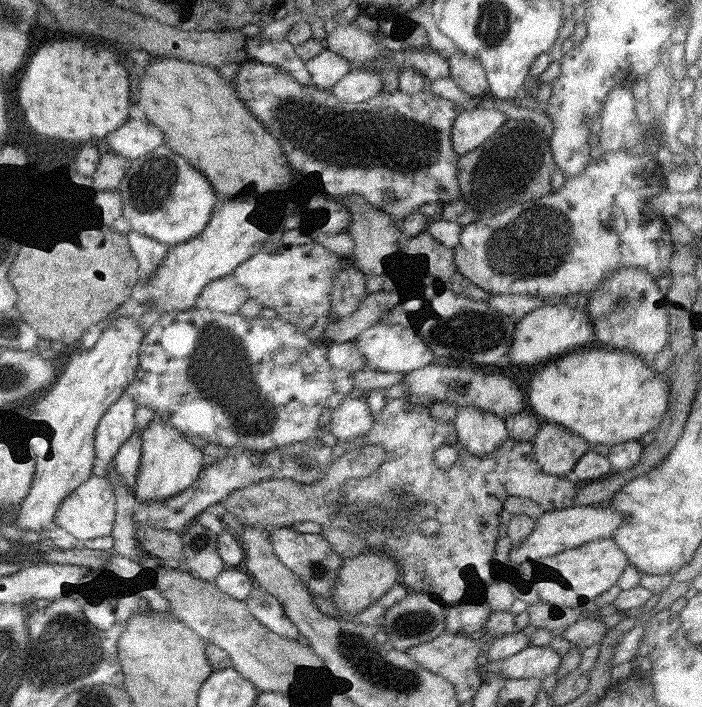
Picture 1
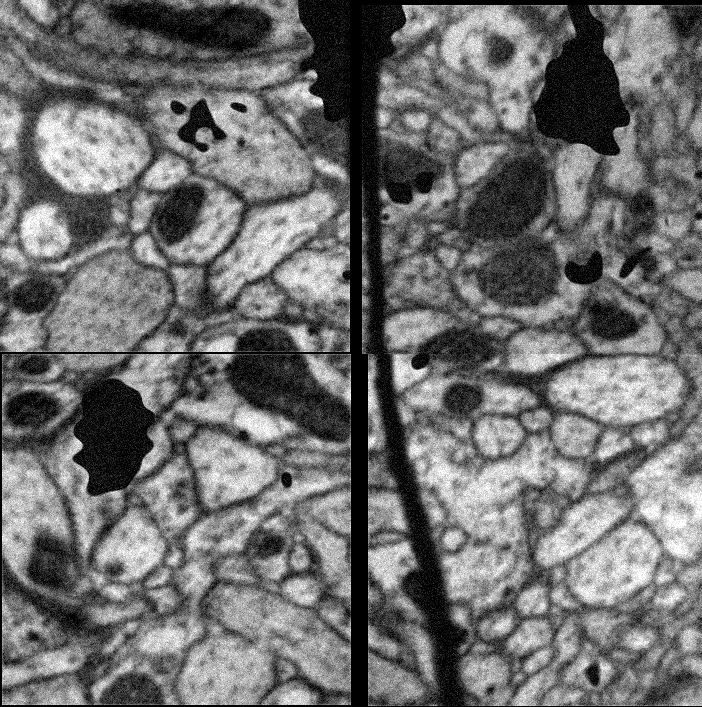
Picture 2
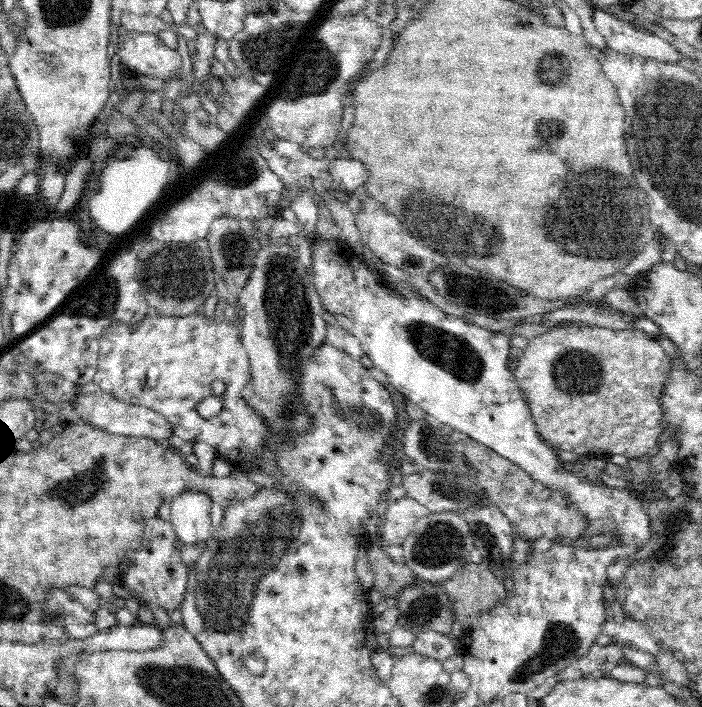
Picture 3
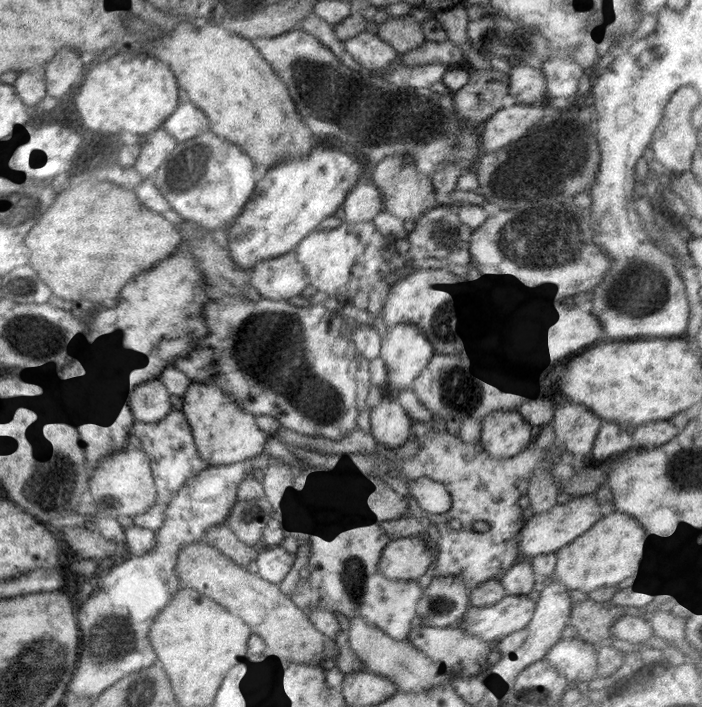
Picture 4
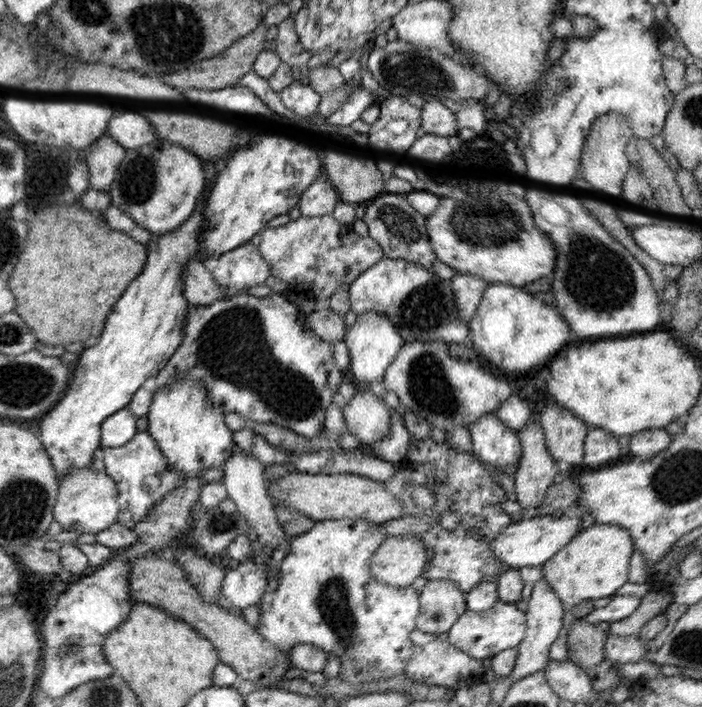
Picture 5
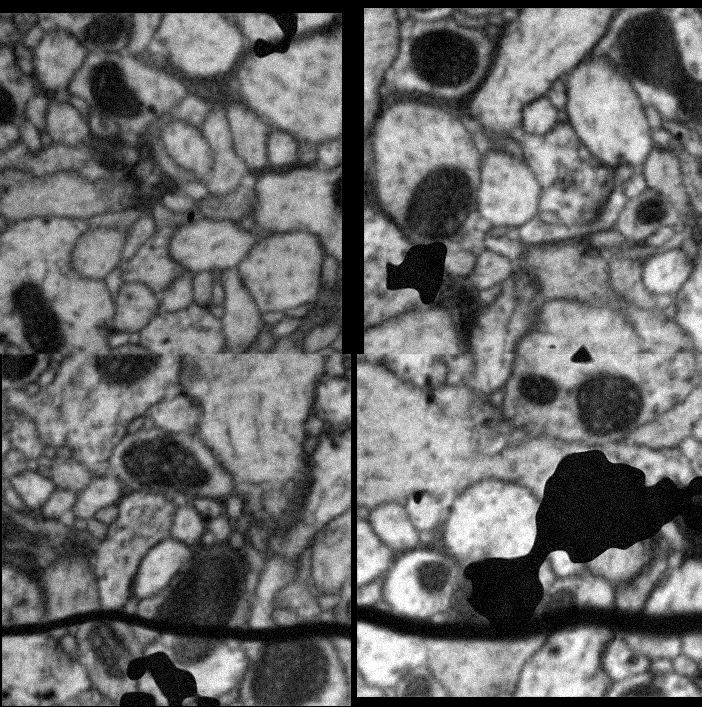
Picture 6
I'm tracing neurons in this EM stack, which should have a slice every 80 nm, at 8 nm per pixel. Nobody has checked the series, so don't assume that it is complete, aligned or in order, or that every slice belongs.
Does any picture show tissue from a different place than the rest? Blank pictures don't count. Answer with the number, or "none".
3

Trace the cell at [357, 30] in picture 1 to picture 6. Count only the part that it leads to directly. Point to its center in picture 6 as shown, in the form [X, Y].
[68, 474]

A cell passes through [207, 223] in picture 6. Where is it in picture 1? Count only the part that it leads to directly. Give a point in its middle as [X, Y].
[556, 531]

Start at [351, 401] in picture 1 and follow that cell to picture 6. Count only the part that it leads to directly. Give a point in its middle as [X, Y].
[63, 124]

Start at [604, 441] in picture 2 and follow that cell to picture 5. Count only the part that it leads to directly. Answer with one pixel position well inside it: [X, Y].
[599, 448]

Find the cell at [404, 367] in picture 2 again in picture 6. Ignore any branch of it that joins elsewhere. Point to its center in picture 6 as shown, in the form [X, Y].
[55, 60]

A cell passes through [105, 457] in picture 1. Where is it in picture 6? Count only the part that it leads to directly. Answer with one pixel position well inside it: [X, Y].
[541, 116]

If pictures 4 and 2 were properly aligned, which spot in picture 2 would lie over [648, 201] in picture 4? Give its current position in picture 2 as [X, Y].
[603, 234]

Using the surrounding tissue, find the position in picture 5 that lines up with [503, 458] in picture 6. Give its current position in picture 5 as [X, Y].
[53, 78]

